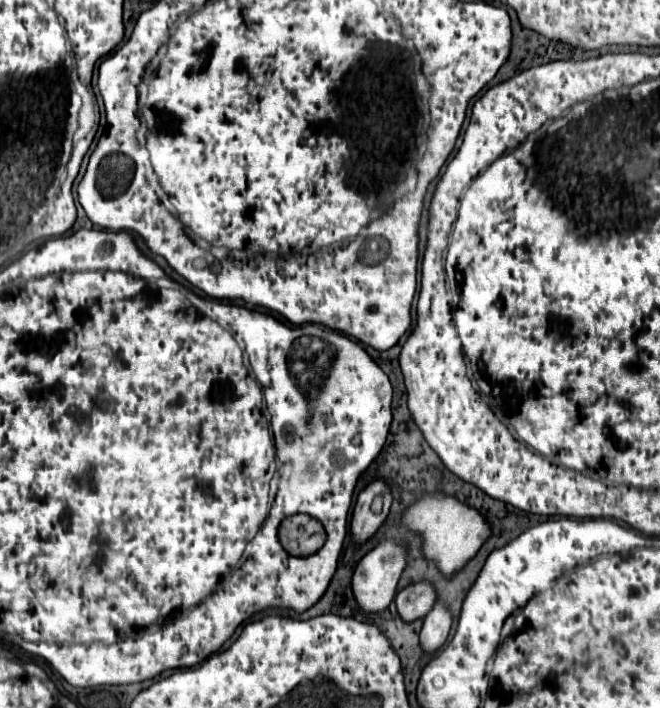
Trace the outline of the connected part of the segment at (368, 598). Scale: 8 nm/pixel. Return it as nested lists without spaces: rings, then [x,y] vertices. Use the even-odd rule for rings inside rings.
[[[384,541],[378,547],[374,547],[368,555],[364,555],[352,575],[352,593],[354,593],[358,607],[366,613],[384,611],[396,595],[396,585],[404,567],[406,567],[406,549],[400,543]]]

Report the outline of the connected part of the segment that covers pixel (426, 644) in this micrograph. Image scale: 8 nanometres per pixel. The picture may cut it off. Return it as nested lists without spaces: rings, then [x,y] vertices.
[[[436,603],[432,607],[432,611],[424,617],[424,625],[420,631],[420,647],[424,653],[436,653],[438,649],[442,649],[442,645],[448,639],[452,627],[452,617],[450,611],[446,609],[446,605]]]

